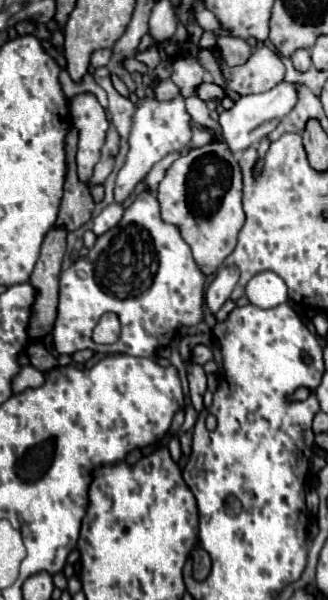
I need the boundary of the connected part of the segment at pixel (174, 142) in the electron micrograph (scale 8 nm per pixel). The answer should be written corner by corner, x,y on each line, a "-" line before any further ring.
176,95
170,101
158,101
156,97
138,99
132,115
132,131
128,137
130,149
126,155
126,163
118,171
118,179
116,179
116,189
114,189
116,201
122,203
132,193
132,189
148,175
154,163
158,163
172,151
184,151
190,139
192,139
192,117
186,111
184,95

